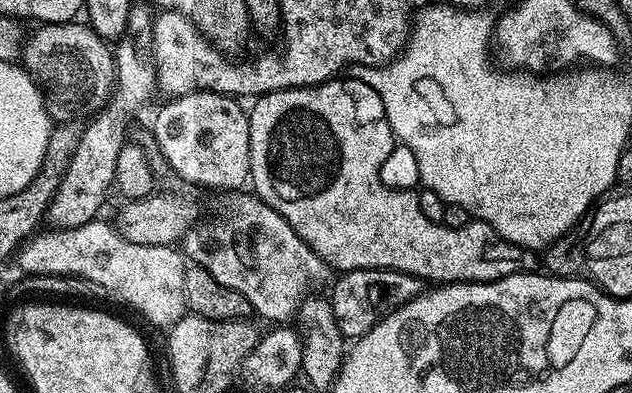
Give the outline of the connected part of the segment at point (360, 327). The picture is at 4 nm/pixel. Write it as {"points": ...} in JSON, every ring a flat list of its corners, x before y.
{"points":[[357,268,351,272,341,273,333,281,333,288,334,293,329,293,328,299,336,322,343,336,357,338,370,332,372,326,376,326,390,312,421,296,424,284,417,276,397,272,391,268]]}

